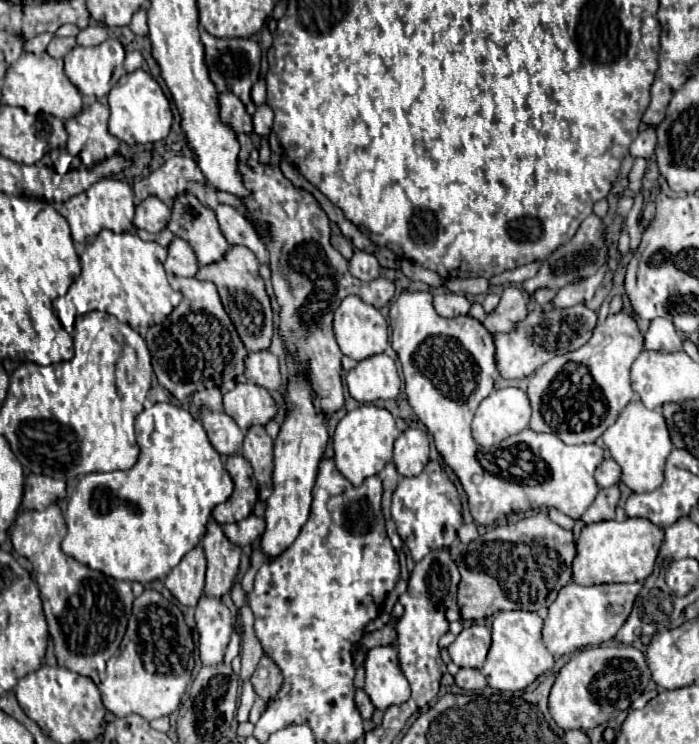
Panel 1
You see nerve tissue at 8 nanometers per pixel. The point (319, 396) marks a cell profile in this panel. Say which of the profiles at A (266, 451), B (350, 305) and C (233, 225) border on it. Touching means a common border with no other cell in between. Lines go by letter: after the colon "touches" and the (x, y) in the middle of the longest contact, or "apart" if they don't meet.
A: apart
B: touches (336, 309)
C: touches (241, 213)

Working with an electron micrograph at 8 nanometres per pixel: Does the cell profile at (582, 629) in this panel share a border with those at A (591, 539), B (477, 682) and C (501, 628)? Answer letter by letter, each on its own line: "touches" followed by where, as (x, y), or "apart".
A: touches (605, 583)
B: apart
C: touches (544, 643)

